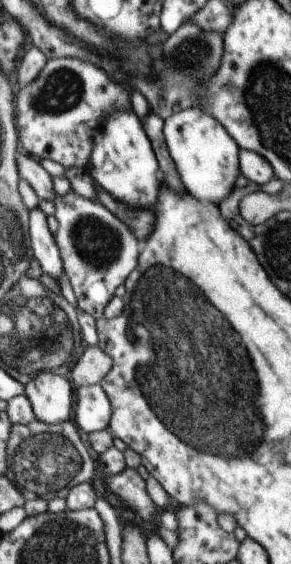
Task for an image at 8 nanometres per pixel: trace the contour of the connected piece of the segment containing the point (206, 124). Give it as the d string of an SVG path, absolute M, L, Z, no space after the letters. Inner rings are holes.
M198 108L175 112L164 121L164 139L184 187L190 189L194 197L202 197L202 201L212 203L230 197L241 176L241 148L217 118Z

